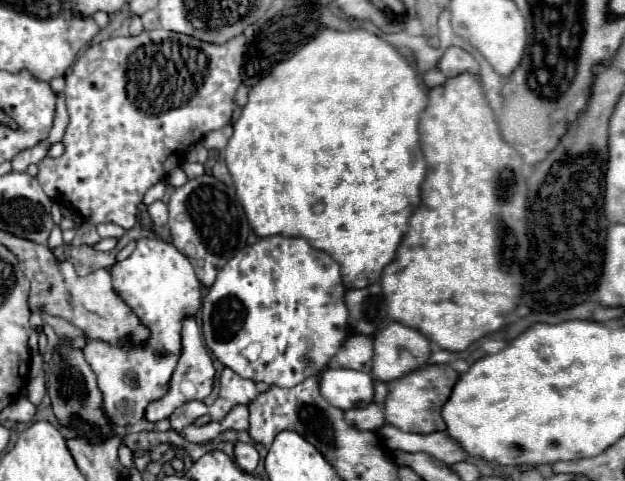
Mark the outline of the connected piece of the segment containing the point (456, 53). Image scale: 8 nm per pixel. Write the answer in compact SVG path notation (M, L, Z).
M449 47L437 67L445 77L457 77L459 73L479 75L479 63L459 47Z

